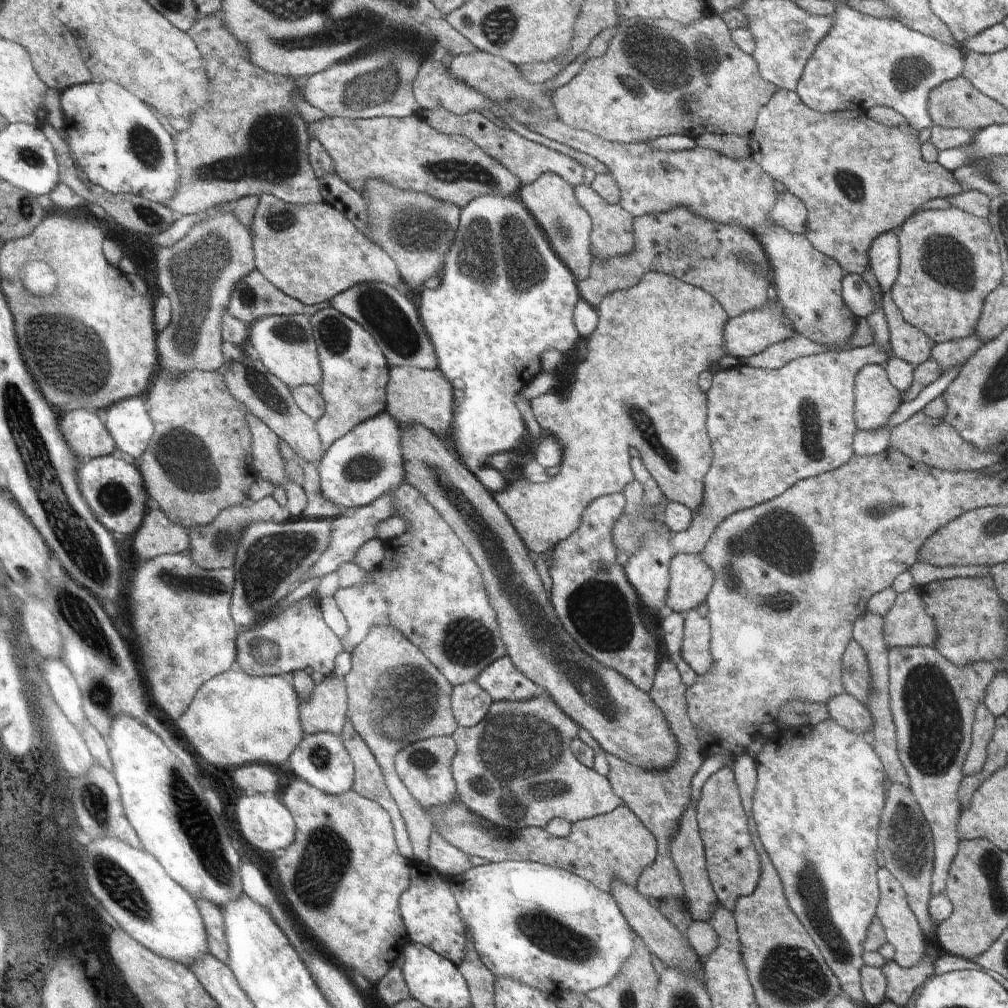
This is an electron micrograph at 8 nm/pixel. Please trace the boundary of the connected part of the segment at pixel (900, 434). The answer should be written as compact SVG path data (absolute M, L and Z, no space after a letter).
M922 411L917 412L912 418L908 418L898 426L894 426L888 446L900 450L904 456L908 456L916 462L922 462L922 464L928 464L932 468L946 470L946 472L976 472L982 468L996 466L998 462L1005 464L1002 456L994 454L994 450L980 452L978 448L974 448L972 444L962 440L960 434L950 424L946 424L943 418L930 418L926 414L922 414Z

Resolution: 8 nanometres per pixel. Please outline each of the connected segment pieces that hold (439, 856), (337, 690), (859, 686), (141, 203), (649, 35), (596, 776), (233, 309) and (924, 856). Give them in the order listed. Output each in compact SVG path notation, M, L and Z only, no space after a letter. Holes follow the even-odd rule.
M433 827L430 838L430 866L434 870L448 876L465 873L474 867L474 864L470 862L470 857L450 844L441 835L438 827Z
M335 675L315 684L310 698L298 703L303 731L316 734L330 731L340 736L347 721L347 690L343 677Z
M856 639L850 640L846 650L843 654L842 660L842 686L846 693L852 695L860 704L866 706L866 699L870 696L870 680L872 680L872 676L870 676L870 666L868 664L868 658L866 658L866 654L864 654L864 650L862 650L862 646L858 644Z
M44 123L41 125L41 128L46 138L52 143L57 154L59 177L62 183L67 184L75 193L78 193L79 197L84 198L86 202L97 204L100 208L104 208L110 214L112 220L116 220L117 224L120 224L121 228L128 230L128 232L134 232L134 234L146 234L146 236L150 236L150 234L154 234L154 230L156 232L166 230L176 222L178 215L162 203L155 203L140 195L128 193L113 195L111 192L104 190L100 185L92 184L88 180L85 182L80 180L75 170L73 156L70 150L68 150L68 144L58 135L58 131L54 127Z
M624 15L616 26L608 50L601 57L582 63L581 72L554 91L553 103L558 119L608 142L648 143L658 136L680 134L696 138L704 133L749 136L759 110L778 90L759 73L757 62L735 42L721 15L701 17L690 26L679 25L666 17L643 19Z
M542 690L542 692L543 693L539 694L537 697L525 701L493 701L488 714L486 714L486 718L483 718L482 722L467 729L458 727L452 736L457 744L457 753L451 764L451 773L456 781L457 800L466 806L471 813L483 818L484 821L493 823L497 827L514 830L526 827L544 829L552 819L564 819L570 824L574 824L576 821L589 819L596 815L605 815L606 813L612 812L615 808L626 806L626 804L612 792L612 786L610 786L607 777L600 775L598 772L594 771L593 768L588 768L576 760L570 745L572 744L572 740L577 737L579 726L570 716L566 716L566 714L560 710L560 707L550 698L548 692L544 690Z
M249 196L238 199L232 212L221 212L199 221L174 244L170 250L158 250L158 286L170 298L171 321L166 330L157 334L159 354L159 368L168 369L175 377L188 371L219 371L225 364L222 353L223 338L221 337L222 315L228 311L238 320L250 325L258 319L270 315L302 315L311 317L325 305L318 303L306 306L295 298L284 294L277 289L262 273L258 272L255 265L255 252L253 238L255 236L254 217L259 203L259 197Z
M892 783L889 794L885 798L885 805L881 814L880 830L878 830L878 848L884 858L894 858L894 864L898 864L906 876L902 876L904 882L902 890L907 894L907 901L912 914L916 916L918 924L928 941L936 941L937 923L930 916L928 902L931 898L932 871L934 862L934 843L931 828L926 817L920 810L914 794L910 788L900 783ZM906 858L906 860L896 860Z

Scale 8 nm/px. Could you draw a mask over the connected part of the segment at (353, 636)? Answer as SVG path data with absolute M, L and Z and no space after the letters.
M404 482L390 494L397 516L409 525L399 537L383 541L385 557L370 572L368 584L340 587L333 596L350 626L348 636L340 639L343 650L352 652L370 626L392 626L410 638L452 686L474 681L489 664L507 656L479 566L415 486Z

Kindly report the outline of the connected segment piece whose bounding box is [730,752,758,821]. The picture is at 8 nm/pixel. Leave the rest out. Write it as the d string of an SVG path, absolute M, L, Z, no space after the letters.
M747 752L740 753L730 764L730 768L734 773L738 788L741 794L742 804L747 816L753 821L751 814L752 798L756 788L756 780L758 778L758 764Z

